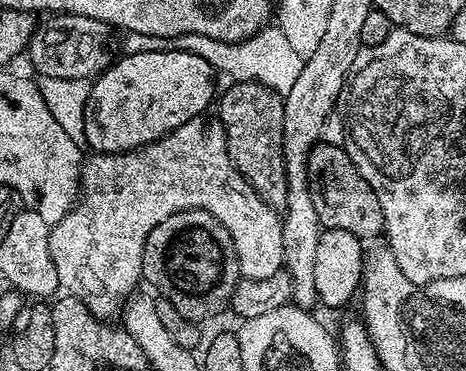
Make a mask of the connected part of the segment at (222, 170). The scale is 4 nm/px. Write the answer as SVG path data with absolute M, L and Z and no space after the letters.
M201 116L186 120L174 132L162 136L157 142L122 154L92 152L83 159L80 168L78 197L66 217L51 223L48 240L50 260L58 270L60 290L65 295L82 300L96 318L112 320L121 313L122 303L142 282L140 257L146 244L146 236L166 216L174 216L180 210L205 210L230 232L238 256L241 275L248 280L266 280L268 276L284 268L281 215L266 205L262 196L247 182L228 155L226 132L219 117Z

